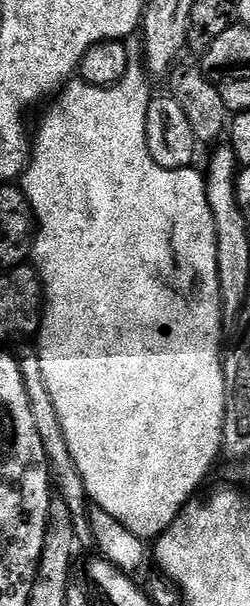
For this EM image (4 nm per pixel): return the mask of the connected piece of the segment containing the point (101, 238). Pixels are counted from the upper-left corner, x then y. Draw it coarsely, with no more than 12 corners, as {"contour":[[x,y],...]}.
{"contour":[[150,80],[31,143],[35,339],[92,506],[156,540],[222,458],[217,230]]}

